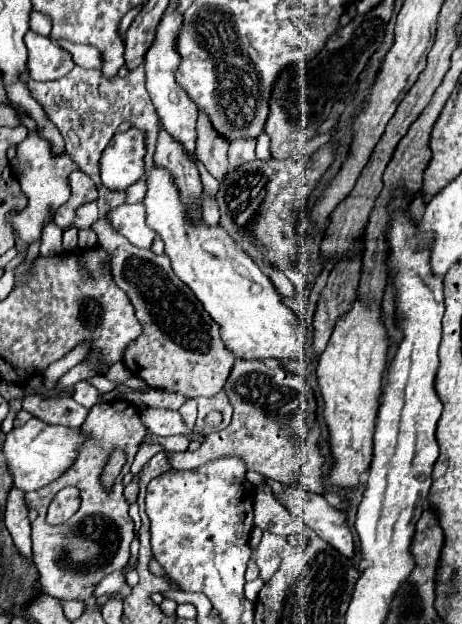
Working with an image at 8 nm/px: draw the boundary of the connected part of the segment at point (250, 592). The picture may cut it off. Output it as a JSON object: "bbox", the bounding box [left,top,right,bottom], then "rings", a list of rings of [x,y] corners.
{"bbox":[244,578,265,602],"rings":[[[256,578],[255,580],[246,582],[244,586],[244,594],[246,598],[248,598],[248,600],[250,600],[251,602],[255,602],[264,584],[265,582],[260,578]]]}

